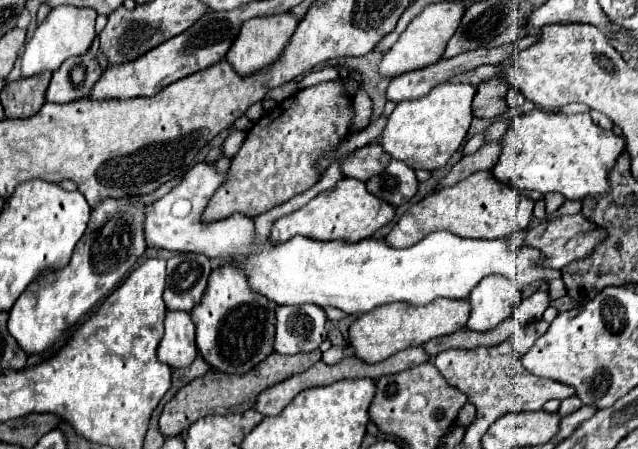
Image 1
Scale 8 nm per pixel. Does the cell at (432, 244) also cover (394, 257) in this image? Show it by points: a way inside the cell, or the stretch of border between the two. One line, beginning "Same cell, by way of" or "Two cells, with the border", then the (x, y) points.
Same cell, by way of (403, 253)

